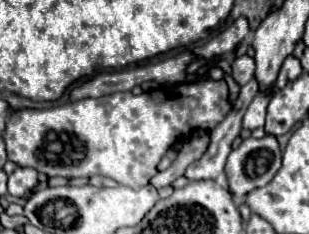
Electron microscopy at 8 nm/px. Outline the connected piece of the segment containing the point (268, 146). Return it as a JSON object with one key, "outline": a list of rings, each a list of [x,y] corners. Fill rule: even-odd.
{"outline":[[[273,135],[263,139],[249,137],[231,151],[225,163],[229,191],[243,197],[249,191],[267,185],[281,167],[281,149]]]}

